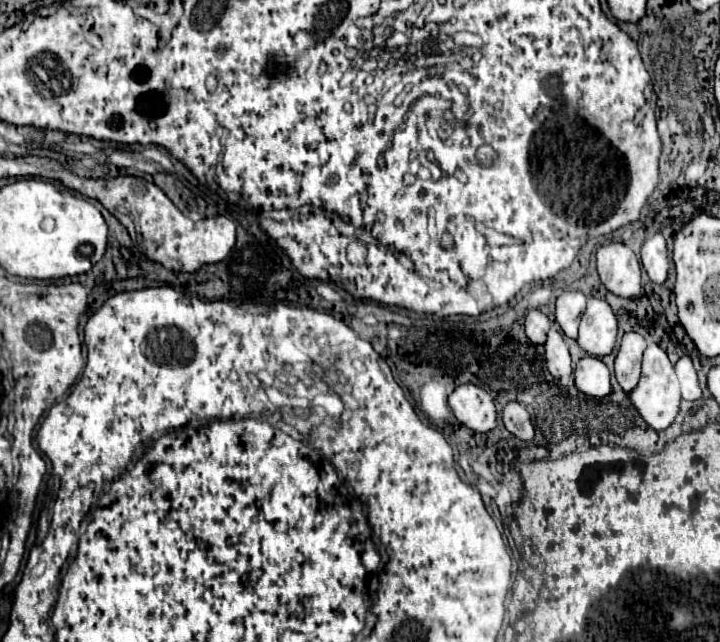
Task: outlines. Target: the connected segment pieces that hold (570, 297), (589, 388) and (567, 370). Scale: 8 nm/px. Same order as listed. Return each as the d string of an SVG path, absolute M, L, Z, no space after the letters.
M565 291L557 297L555 319L563 333L571 339L577 337L577 325L585 309L585 295L581 291Z
M583 357L575 367L575 387L587 397L605 397L611 393L611 373L599 357Z
M553 327L547 333L547 341L545 341L545 361L547 361L547 369L553 377L563 377L563 375L571 375L571 357L569 357L569 349L563 341L563 335Z

